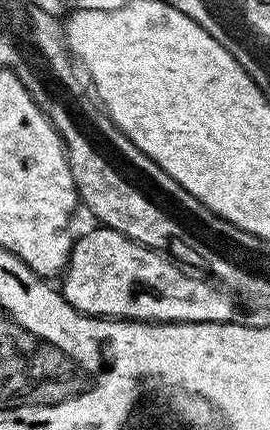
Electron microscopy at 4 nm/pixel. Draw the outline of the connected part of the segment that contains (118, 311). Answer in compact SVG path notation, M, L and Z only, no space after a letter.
M95 226L74 241L61 291L76 310L93 317L143 322L233 322L236 299L205 278L187 271L176 261L130 240L115 229Z

